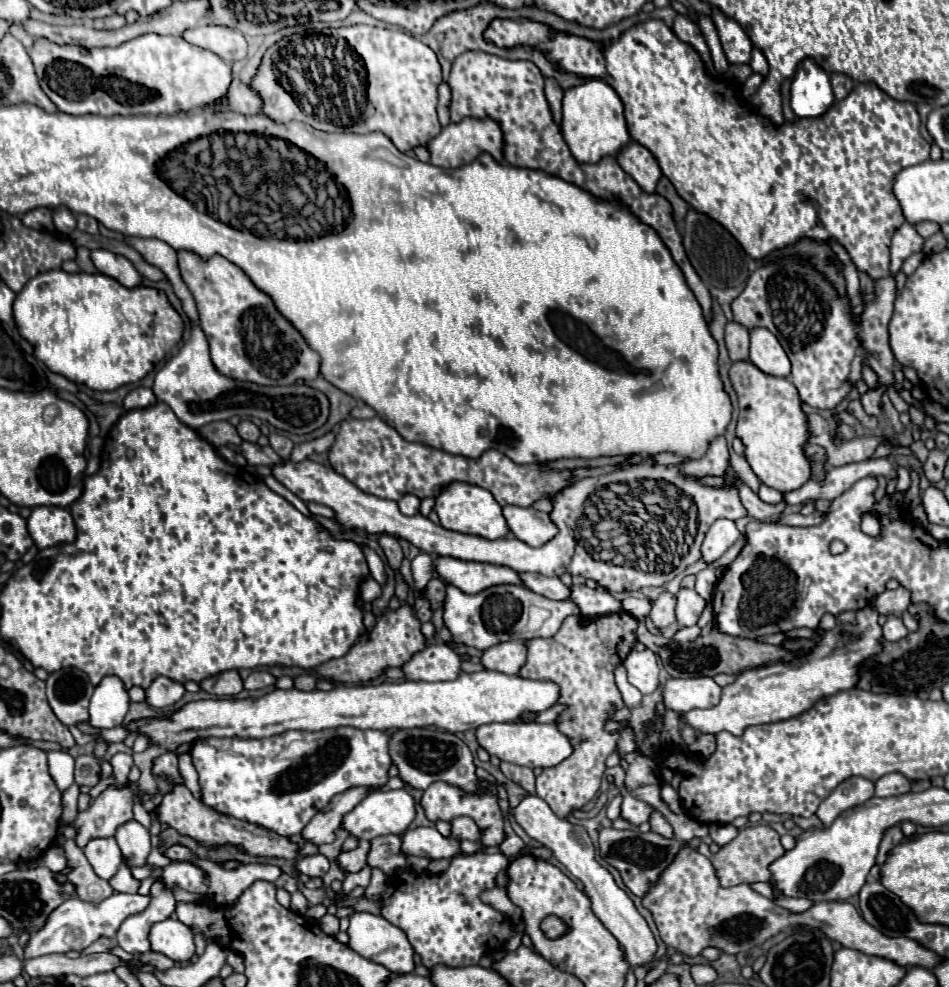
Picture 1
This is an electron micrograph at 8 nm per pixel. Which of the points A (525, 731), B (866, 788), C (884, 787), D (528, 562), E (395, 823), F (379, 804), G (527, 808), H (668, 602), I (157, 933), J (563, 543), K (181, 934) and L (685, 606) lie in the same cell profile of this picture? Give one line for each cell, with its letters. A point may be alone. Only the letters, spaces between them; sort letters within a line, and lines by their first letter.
A
B
C
D J
E F
G
H
I K
L

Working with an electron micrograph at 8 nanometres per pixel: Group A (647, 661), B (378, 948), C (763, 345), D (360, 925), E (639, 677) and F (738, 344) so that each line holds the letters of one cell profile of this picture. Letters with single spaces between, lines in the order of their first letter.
A E
B D
C
F

